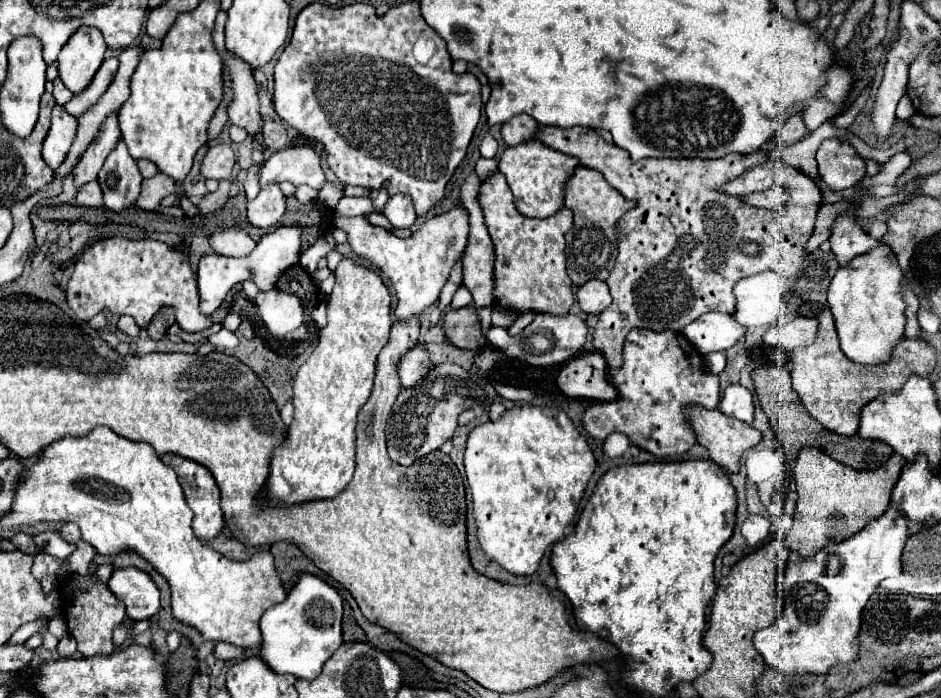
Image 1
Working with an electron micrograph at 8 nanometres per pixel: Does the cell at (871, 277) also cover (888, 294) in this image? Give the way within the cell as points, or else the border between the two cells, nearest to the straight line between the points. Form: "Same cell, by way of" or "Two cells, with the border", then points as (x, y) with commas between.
Same cell, by way of (880, 285)

